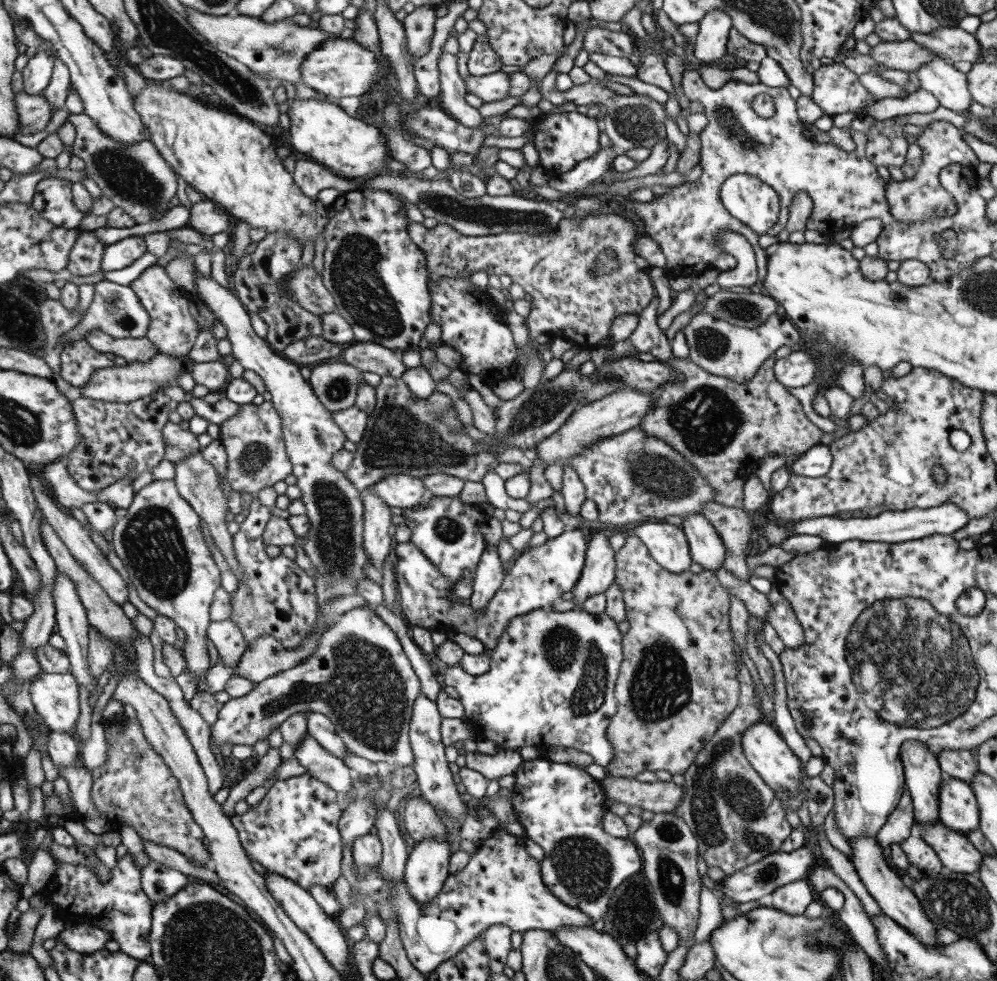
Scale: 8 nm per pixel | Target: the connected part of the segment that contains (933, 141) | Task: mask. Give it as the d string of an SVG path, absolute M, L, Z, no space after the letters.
M933 120L928 125L921 128L921 133L914 140L915 146L919 146L921 149L921 159L914 177L912 179L904 178L901 181L895 181L892 178L884 180L884 197L888 202L889 212L899 222L922 223L921 219L928 221L956 213L956 203L938 182L938 172L944 166L955 163L975 170L979 162L954 124L943 120Z

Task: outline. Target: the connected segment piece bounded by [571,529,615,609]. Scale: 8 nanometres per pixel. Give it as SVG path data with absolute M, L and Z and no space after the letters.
M598 529L588 532L587 546L584 554L584 563L579 578L575 581L575 586L571 590L573 594L573 602L575 603L573 609L581 609L583 602L593 595L603 593L607 587L614 582L614 552L609 547L608 538L599 534Z

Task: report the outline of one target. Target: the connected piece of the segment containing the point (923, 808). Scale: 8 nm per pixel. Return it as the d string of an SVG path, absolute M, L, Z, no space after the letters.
M909 740L901 743L900 763L904 786L911 797L915 824L939 823L937 793L943 774L936 756L923 743Z

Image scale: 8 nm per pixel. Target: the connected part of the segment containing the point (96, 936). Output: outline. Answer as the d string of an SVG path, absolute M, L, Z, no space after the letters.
M73 922L66 925L58 939L71 950L82 954L93 954L105 949L112 937L94 924Z

